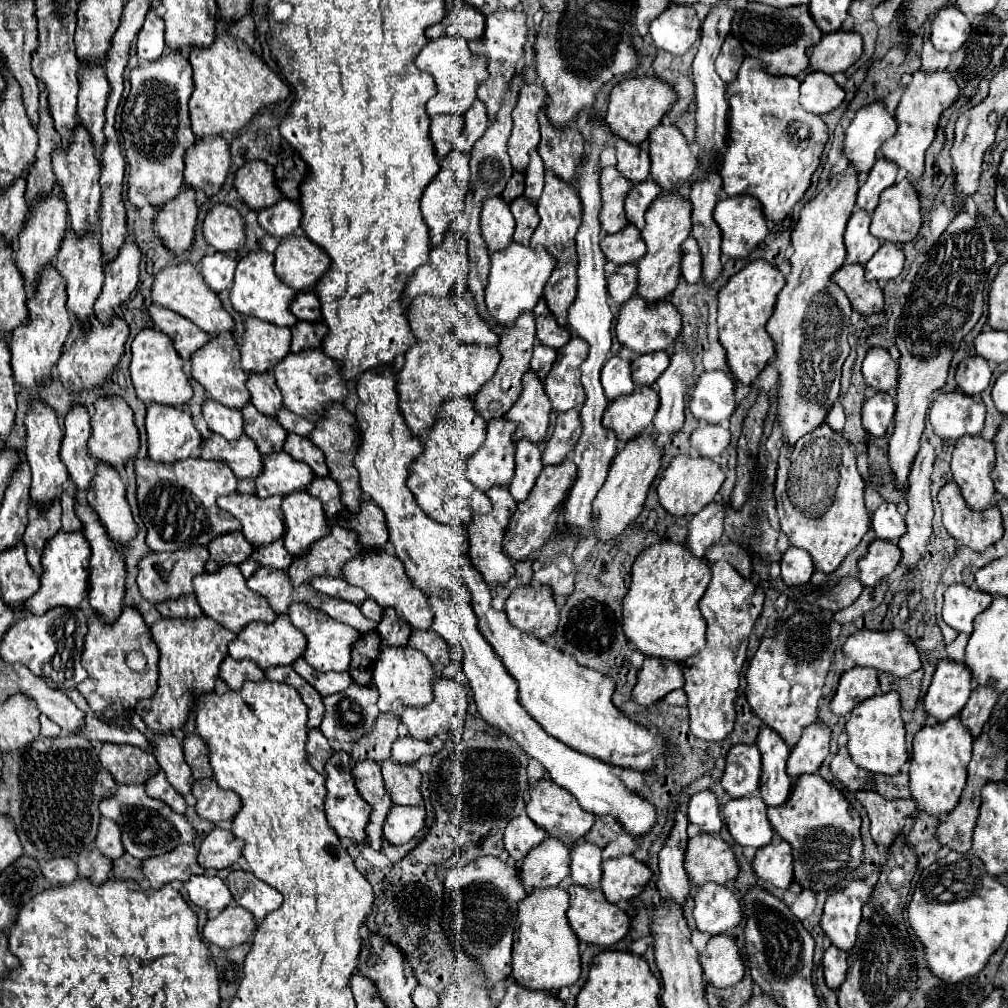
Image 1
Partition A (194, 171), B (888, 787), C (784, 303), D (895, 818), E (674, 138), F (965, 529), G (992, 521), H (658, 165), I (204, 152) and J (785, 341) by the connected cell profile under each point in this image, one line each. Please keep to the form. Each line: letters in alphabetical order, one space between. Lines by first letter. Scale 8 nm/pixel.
A I
B
C J
D
E H
F G

